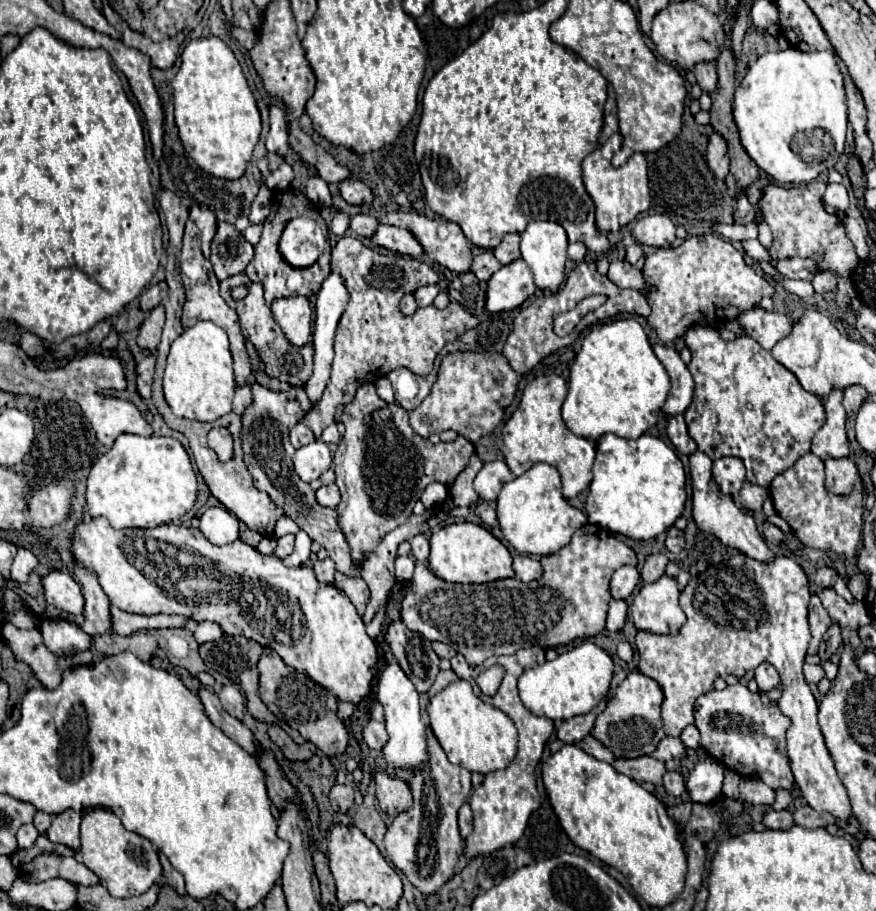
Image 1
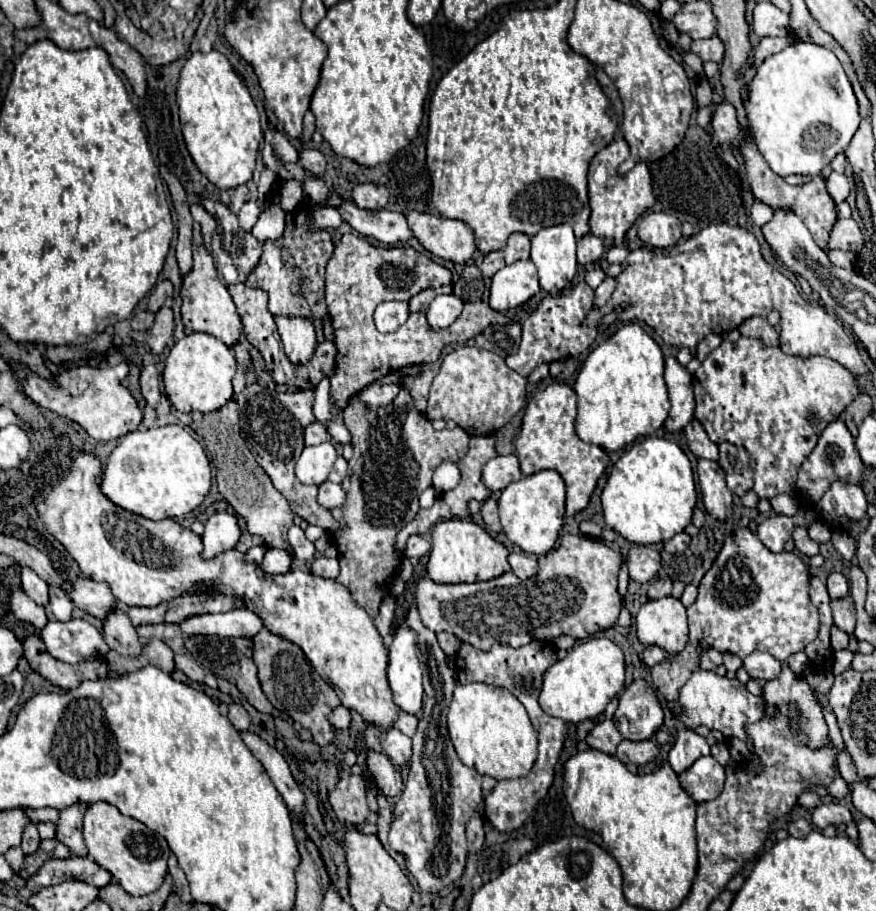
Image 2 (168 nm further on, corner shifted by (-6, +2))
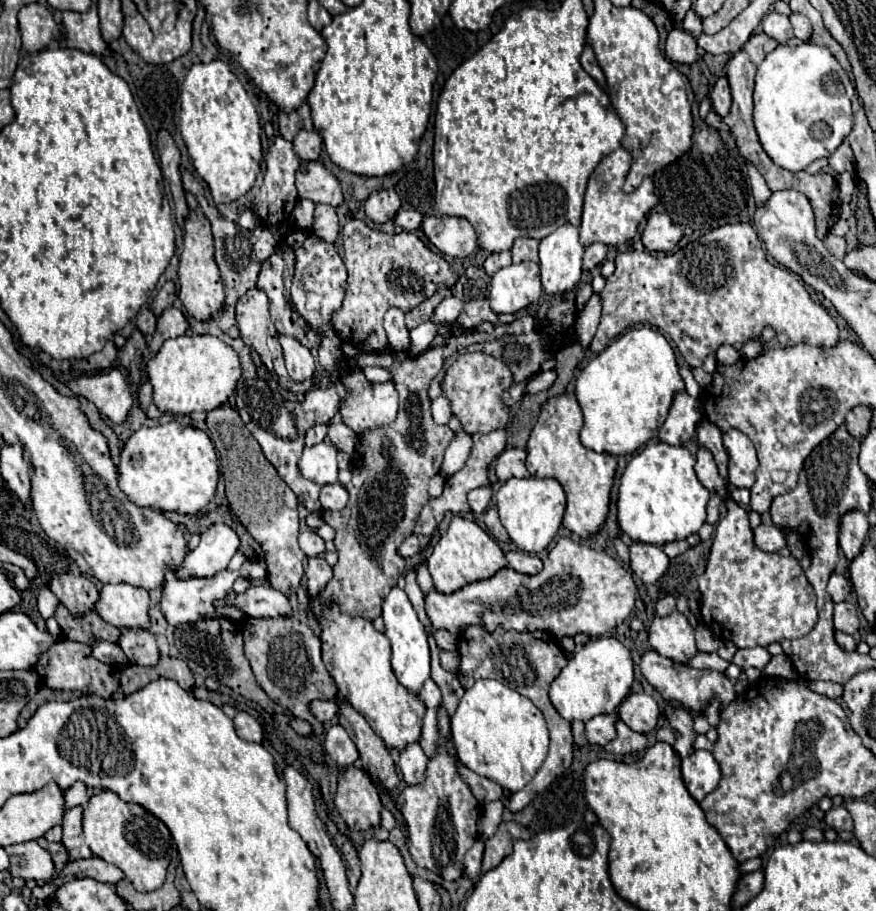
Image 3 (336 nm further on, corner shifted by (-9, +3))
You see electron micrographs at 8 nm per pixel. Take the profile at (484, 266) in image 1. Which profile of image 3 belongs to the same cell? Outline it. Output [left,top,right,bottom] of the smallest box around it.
[485,251,511,275]

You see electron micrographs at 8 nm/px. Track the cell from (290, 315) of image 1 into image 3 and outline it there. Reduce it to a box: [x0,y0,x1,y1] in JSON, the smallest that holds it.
[279,335,315,381]

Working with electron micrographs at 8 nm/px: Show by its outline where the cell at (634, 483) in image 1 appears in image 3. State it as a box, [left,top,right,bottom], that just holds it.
[617,443,709,545]

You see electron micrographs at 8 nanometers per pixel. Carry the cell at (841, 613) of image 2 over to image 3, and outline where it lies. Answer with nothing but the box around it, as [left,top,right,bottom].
[835,601,859,633]

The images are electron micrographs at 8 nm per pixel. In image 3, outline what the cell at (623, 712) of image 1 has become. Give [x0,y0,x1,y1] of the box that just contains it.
[619,693,659,733]

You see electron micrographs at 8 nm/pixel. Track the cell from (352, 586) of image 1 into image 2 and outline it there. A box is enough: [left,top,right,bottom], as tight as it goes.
[336,390,470,618]

